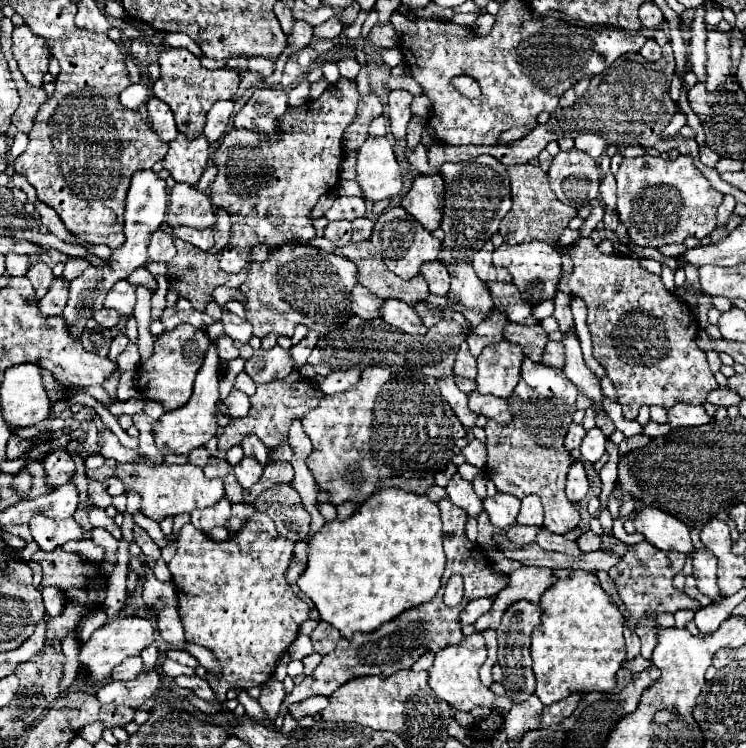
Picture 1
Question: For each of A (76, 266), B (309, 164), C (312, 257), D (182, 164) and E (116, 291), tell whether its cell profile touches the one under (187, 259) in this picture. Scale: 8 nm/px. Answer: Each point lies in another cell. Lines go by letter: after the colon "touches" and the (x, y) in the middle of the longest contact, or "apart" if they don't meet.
A: apart
B: touches (245, 262)
C: touches (252, 265)
D: apart
E: apart

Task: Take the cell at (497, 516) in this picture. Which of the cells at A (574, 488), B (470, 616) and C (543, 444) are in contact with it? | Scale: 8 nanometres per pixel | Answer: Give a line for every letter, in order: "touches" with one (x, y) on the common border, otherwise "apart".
A: apart
B: apart
C: touches (509, 493)

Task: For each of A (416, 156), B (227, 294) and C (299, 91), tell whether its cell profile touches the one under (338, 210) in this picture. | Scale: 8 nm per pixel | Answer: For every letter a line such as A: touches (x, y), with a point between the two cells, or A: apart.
A: apart
B: apart
C: apart

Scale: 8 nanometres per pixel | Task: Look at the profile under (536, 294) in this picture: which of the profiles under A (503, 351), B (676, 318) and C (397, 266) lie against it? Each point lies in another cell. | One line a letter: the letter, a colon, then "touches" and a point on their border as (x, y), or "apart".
A: apart
B: touches (557, 279)
C: apart

